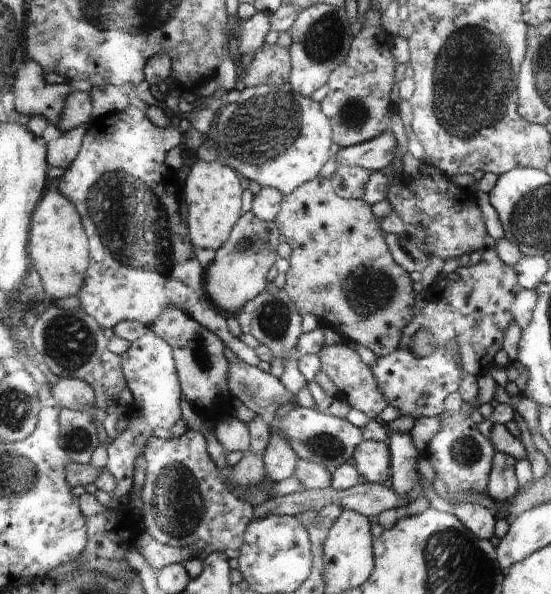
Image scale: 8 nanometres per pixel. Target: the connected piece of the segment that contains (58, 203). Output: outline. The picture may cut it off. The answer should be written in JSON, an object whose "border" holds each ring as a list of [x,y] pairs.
{"border":[[[50,187],[34,211],[34,223],[30,231],[30,257],[32,267],[40,273],[40,283],[44,285],[48,299],[58,301],[62,297],[76,297],[82,291],[86,273],[92,267],[90,237],[78,207],[58,187]]]}

